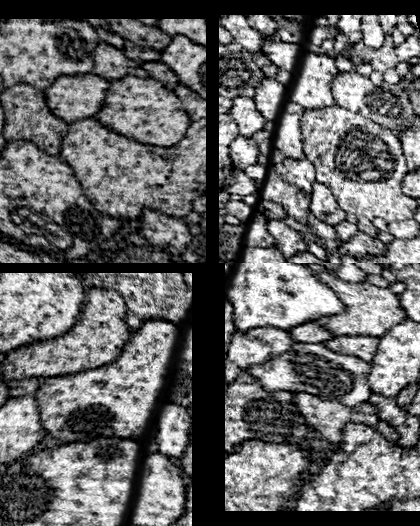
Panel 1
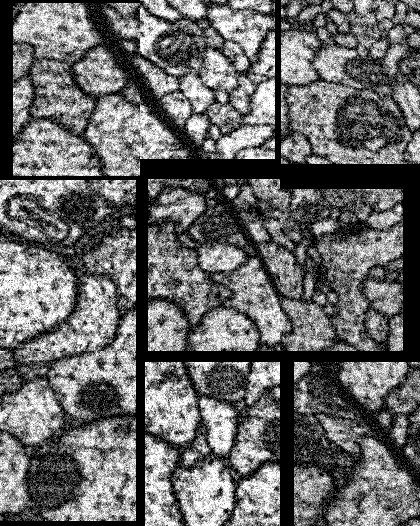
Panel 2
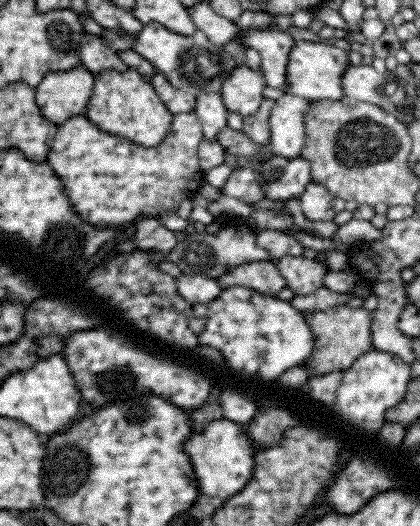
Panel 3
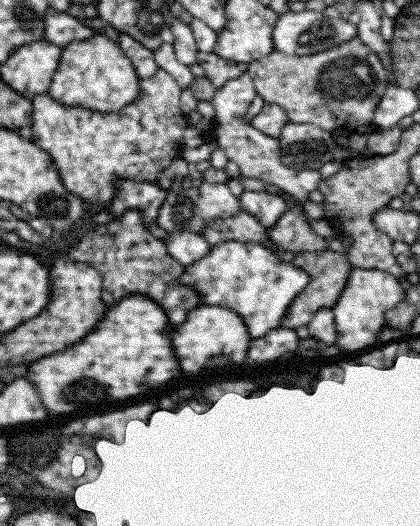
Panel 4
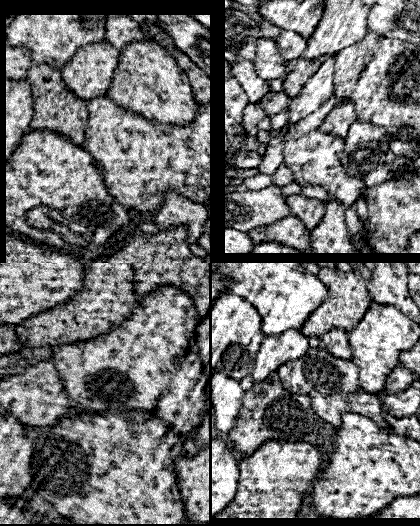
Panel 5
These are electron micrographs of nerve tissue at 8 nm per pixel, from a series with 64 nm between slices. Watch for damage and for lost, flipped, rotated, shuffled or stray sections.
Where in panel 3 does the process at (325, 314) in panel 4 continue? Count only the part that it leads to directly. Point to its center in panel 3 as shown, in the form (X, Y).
(322, 390)

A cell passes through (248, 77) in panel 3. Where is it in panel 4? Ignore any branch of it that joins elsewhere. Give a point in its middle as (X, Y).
(186, 49)

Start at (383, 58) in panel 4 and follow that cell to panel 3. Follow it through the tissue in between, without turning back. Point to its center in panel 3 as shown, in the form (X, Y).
(419, 132)

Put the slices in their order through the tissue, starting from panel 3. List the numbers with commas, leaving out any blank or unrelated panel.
3, 1, 2, 5, 4

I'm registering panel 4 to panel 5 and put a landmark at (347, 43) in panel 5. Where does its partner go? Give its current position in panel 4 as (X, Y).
(261, 58)

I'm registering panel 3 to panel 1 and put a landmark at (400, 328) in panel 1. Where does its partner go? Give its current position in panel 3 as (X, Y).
(360, 358)

